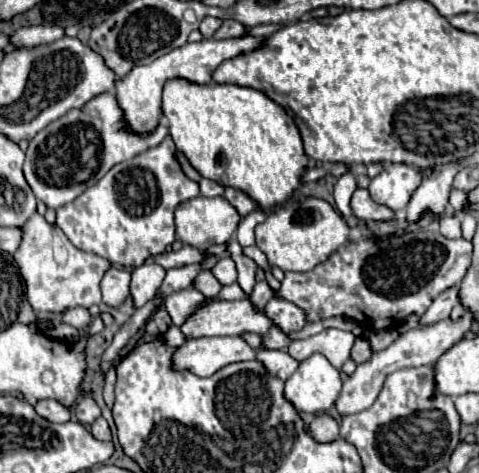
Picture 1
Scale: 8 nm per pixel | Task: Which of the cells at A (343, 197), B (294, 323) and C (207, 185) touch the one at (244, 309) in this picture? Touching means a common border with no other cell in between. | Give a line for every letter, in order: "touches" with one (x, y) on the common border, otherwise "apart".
A: apart
B: touches (268, 316)
C: apart

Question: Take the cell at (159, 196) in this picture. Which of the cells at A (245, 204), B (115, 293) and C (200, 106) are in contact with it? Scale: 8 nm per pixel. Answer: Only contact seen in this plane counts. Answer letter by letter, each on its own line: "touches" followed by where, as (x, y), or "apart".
A: apart
B: touches (120, 266)
C: touches (173, 141)

